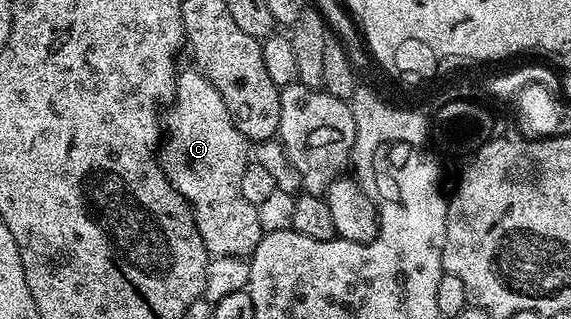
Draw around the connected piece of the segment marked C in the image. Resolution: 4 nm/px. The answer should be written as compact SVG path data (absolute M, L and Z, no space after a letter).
M189 66L177 73L174 82L174 94L169 101L168 107L164 112L164 139L161 141L160 147L156 153L156 163L162 169L162 173L168 178L168 182L175 188L176 191L184 197L187 204L190 205L190 211L194 214L194 221L196 222L196 230L200 234L200 238L204 242L207 252L211 257L249 257L251 252L256 250L256 246L262 240L264 235L262 227L260 226L260 218L258 217L258 210L255 204L248 202L248 198L244 198L244 194L240 194L240 178L244 178L244 170L252 156L252 144L247 140L244 134L240 134L240 130L236 130L236 126L232 122L232 114L228 114L228 106L224 106L224 98L220 98L220 94L216 90L216 86L212 86L212 82L208 82L208 78L203 76L198 71L197 67Z

